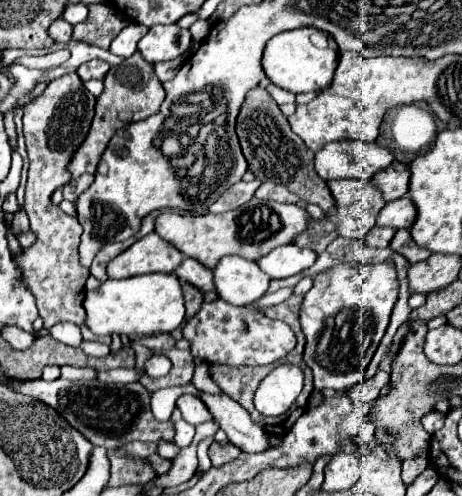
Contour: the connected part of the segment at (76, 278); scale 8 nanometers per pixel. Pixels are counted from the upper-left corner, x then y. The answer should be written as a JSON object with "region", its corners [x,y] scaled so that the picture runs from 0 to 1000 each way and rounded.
{"region":[[[152,145],[134,157],[113,161],[82,198],[74,198],[65,210],[52,214],[52,274],[56,274],[56,302],[65,319],[65,343],[61,343],[61,371],[56,371],[56,407],[48,419],[56,419],[56,431],[65,440],[65,460],[78,472],[78,492],[69,500],[56,500],[48,516],[35,516],[35,524],[52,548],[56,573],[78,597],[78,613],[87,625],[87,641],[95,645],[95,661],[113,661],[126,649],[156,649],[173,657],[182,645],[177,605],[182,605],[182,573],[195,548],[190,540],[173,532],[173,512],[169,512],[177,456],[169,452],[160,435],[147,435],[126,415],[117,415],[108,407],[108,395],[121,379],[139,375],[152,363],[147,331],[156,315],[165,310],[165,302],[173,298],[173,290],[186,282],[186,270],[203,238],[203,210],[208,210],[208,198],[190,181],[177,181],[173,153],[165,145]]]}

